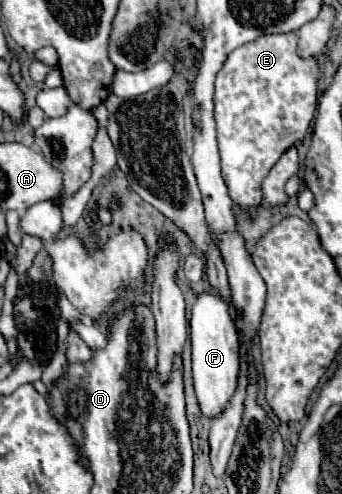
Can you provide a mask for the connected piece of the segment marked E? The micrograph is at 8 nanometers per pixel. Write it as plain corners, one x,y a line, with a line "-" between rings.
272,33
260,35
258,39
240,45
234,49
222,69
216,75
214,85
214,119
218,133
218,149
220,149
220,165
222,177
228,187
228,193
234,203
244,209
258,207
262,201
260,183
272,169
272,165
280,159
280,155
290,149
296,141
304,139
314,111
318,107
318,57
300,57
298,55
298,33

